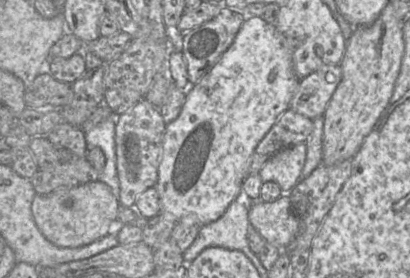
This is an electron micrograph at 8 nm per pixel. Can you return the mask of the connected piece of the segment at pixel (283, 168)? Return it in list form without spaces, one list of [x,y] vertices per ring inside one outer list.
[[[299,143],[275,153],[259,171],[263,182],[276,182],[283,194],[290,192],[300,181],[306,159],[306,143]]]

